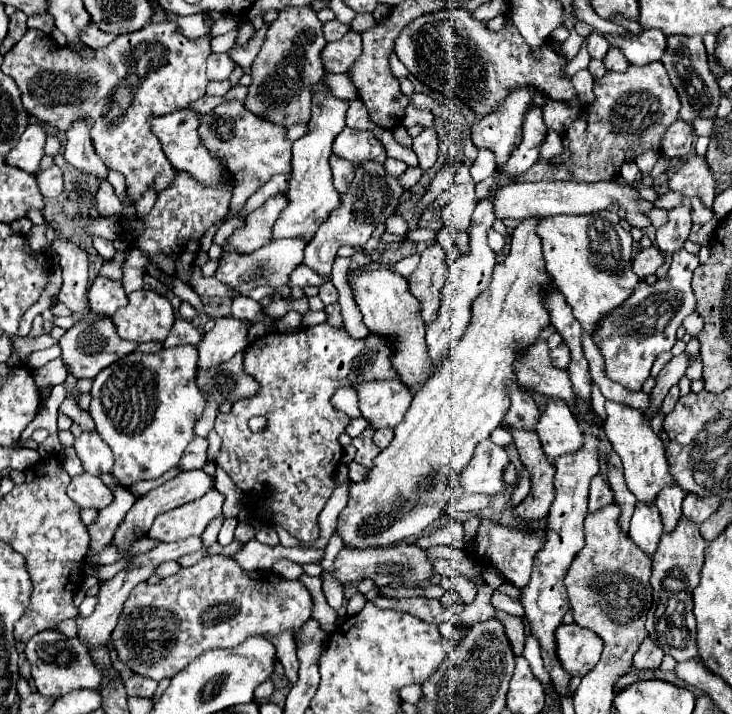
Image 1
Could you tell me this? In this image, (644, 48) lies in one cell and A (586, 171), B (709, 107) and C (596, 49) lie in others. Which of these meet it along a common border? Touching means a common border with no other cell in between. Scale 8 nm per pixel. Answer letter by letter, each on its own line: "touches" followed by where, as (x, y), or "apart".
A: touches (644, 64)
B: touches (665, 48)
C: touches (605, 39)

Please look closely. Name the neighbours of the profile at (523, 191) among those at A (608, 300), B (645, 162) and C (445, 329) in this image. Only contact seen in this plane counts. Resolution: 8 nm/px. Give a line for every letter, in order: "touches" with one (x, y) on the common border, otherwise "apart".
A: touches (574, 213)
B: apart
C: touches (492, 208)

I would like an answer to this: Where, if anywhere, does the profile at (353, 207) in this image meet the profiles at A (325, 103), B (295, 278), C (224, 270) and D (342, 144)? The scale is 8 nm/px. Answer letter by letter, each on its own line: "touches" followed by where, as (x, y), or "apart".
A: touches (325, 219)
B: touches (314, 271)
C: touches (303, 253)
D: touches (370, 160)

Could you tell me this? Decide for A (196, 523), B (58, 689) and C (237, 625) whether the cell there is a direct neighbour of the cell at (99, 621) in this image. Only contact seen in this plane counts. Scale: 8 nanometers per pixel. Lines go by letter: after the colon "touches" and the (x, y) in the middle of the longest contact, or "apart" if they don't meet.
A: touches (180, 540)
B: touches (82, 641)
C: touches (123, 606)

